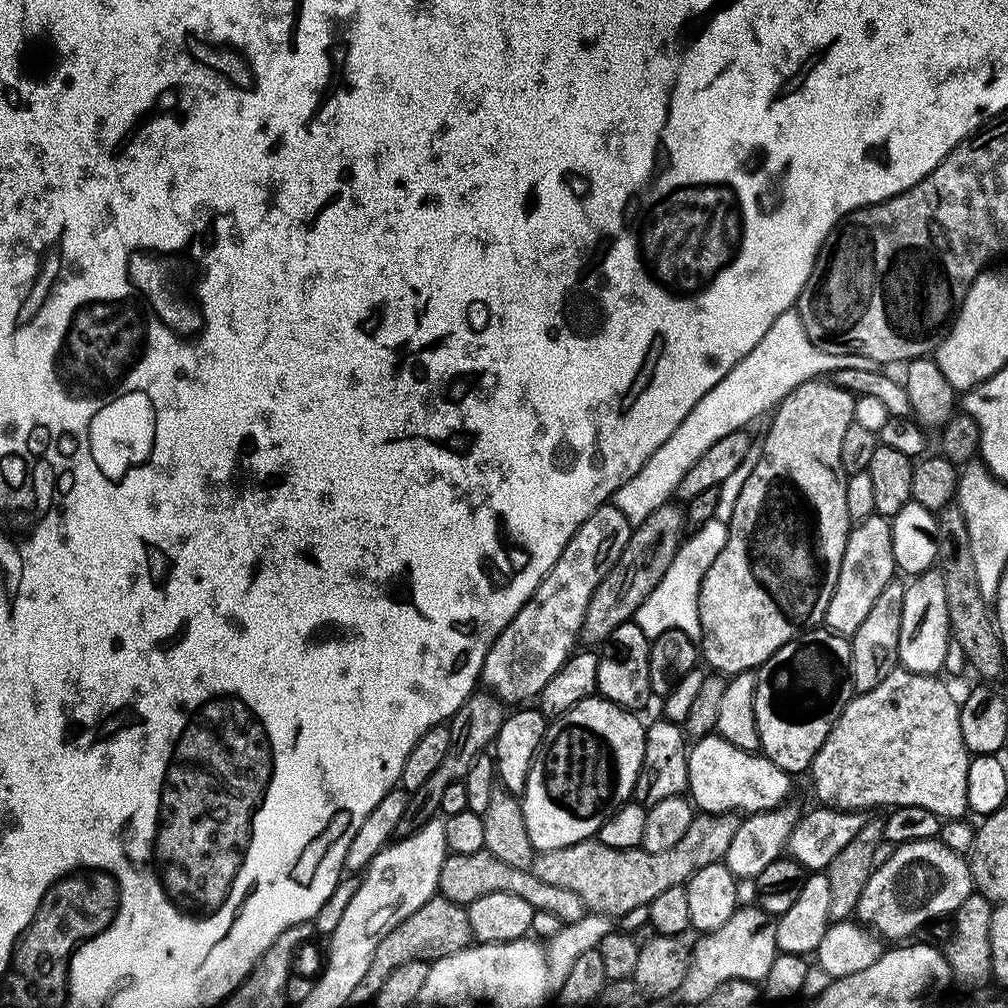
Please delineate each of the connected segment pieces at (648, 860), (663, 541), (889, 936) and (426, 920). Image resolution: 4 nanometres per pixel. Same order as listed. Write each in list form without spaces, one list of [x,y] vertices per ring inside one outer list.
[[[700,812],[693,815],[690,830],[686,830],[685,836],[670,846],[670,850],[650,854],[643,846],[615,848],[593,838],[539,853],[533,859],[530,871],[538,874],[542,882],[551,882],[578,894],[589,913],[619,918],[638,906],[648,906],[658,894],[670,890],[670,886],[687,884],[702,866],[721,863],[726,850],[730,850],[730,842],[740,822],[741,817],[731,812]]]
[[[669,502],[658,506],[641,524],[635,525],[630,542],[622,550],[618,562],[602,578],[594,590],[590,606],[586,608],[586,618],[582,622],[580,635],[588,646],[600,646],[618,626],[629,623],[642,606],[642,602],[662,582],[670,562],[674,562],[677,552],[681,551],[685,539],[686,512],[679,503]]]
[[[939,838],[906,842],[895,845],[890,858],[873,868],[866,886],[862,886],[854,916],[885,941],[904,942],[923,924],[951,917],[973,892],[972,871],[961,853],[950,850]]]
[[[439,894],[431,896],[425,904],[418,906],[418,910],[414,910],[414,914],[410,914],[410,918],[398,922],[394,930],[390,930],[390,934],[386,934],[386,938],[378,944],[370,970],[366,972],[363,991],[368,991],[372,998],[379,997],[386,980],[403,964],[411,960],[441,960],[450,954],[458,954],[463,948],[469,947],[473,940],[467,907],[450,902],[450,898]]]

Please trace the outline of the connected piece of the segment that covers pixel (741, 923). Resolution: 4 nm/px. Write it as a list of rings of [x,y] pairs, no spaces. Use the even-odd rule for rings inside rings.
[[[751,906],[751,908],[737,907],[736,913],[732,915],[730,922],[726,922],[726,926],[701,935],[699,939],[700,941],[697,942],[696,948],[694,944],[694,947],[691,949],[687,978],[684,980],[684,985],[678,993],[679,999],[684,999],[688,1004],[704,1004],[712,995],[715,997],[721,991],[718,982],[722,982],[727,986],[735,980],[767,981],[771,967],[774,966],[774,958],[778,955],[776,920],[757,906]]]

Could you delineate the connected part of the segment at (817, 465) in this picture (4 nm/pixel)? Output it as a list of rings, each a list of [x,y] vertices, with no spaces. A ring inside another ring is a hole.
[[[817,378],[802,382],[786,399],[781,400],[776,405],[770,430],[763,433],[762,436],[764,440],[762,458],[759,459],[758,466],[751,471],[750,478],[743,483],[742,492],[738,495],[738,502],[735,503],[734,516],[730,518],[727,524],[728,541],[726,546],[722,546],[722,554],[718,554],[718,558],[714,558],[710,570],[706,570],[706,574],[700,583],[698,648],[702,653],[703,663],[713,673],[723,674],[725,677],[731,678],[739,672],[751,672],[767,662],[770,654],[774,654],[779,648],[786,646],[786,642],[790,642],[801,632],[823,625],[826,606],[830,606],[830,594],[834,594],[836,589],[838,570],[842,566],[842,554],[846,550],[850,531],[850,521],[846,510],[846,476],[841,469],[840,455],[842,454],[842,438],[845,437],[846,428],[853,422],[852,411],[855,405],[856,401],[852,393],[833,384],[831,379],[828,378]]]

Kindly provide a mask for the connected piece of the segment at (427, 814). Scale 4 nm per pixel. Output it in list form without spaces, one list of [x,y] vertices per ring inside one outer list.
[[[487,690],[473,691],[472,695],[465,700],[450,721],[450,750],[438,766],[438,770],[434,770],[434,775],[427,782],[422,782],[420,791],[415,793],[414,799],[408,805],[408,813],[402,818],[402,822],[398,822],[397,837],[412,836],[422,822],[437,819],[446,789],[454,786],[454,782],[464,781],[470,766],[474,766],[474,758],[485,755],[489,751],[505,715],[505,705]]]

